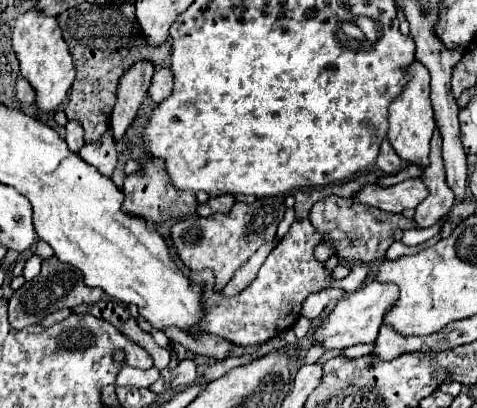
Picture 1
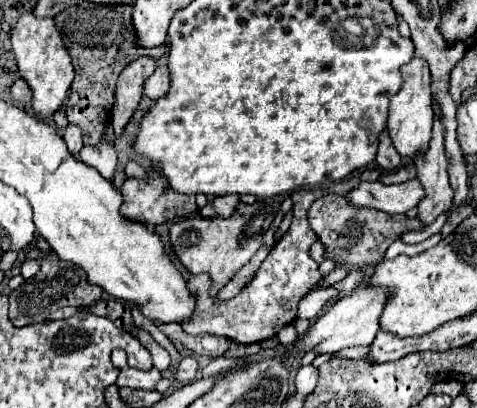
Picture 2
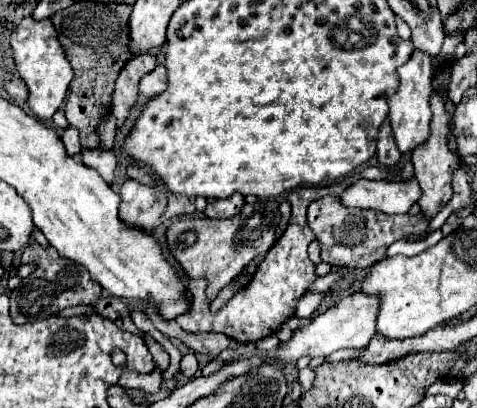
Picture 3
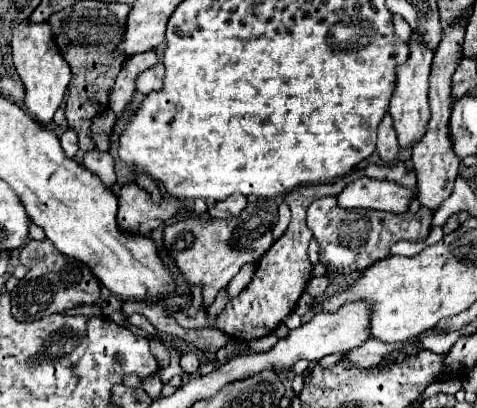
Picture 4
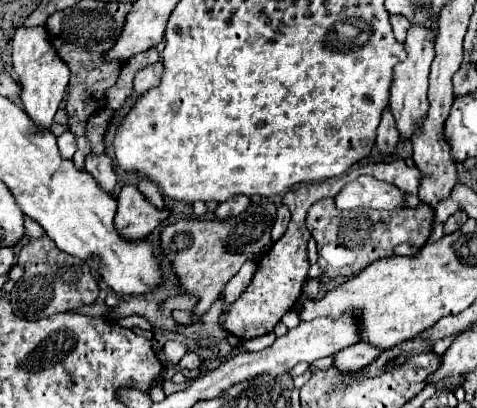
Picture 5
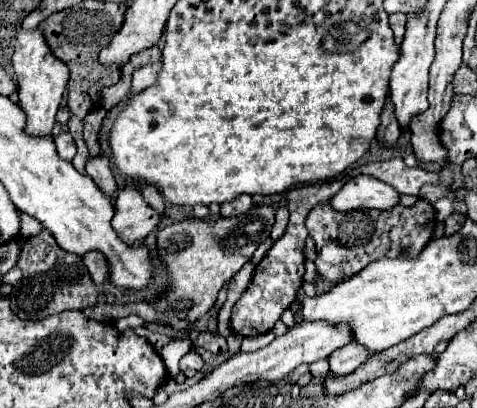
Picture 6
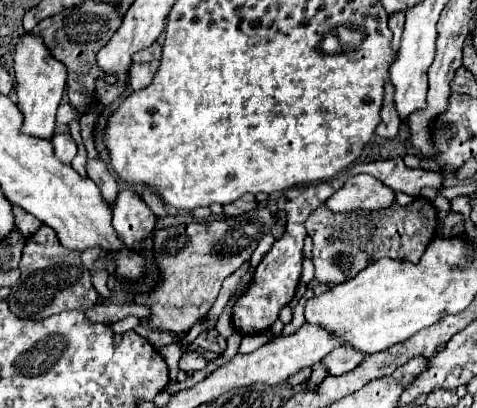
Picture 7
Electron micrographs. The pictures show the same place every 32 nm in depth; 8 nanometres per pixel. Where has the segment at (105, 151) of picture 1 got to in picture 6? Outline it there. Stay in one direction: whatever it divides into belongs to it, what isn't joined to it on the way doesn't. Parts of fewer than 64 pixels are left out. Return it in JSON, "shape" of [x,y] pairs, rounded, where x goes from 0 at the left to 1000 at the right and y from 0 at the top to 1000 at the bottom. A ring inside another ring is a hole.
{"shape":[[[205,382],[205,387],[189,387],[180,397],[180,426],[201,446],[201,456],[226,480],[226,485],[239,485],[243,480],[243,441],[235,431],[235,417],[226,407],[226,392]]]}

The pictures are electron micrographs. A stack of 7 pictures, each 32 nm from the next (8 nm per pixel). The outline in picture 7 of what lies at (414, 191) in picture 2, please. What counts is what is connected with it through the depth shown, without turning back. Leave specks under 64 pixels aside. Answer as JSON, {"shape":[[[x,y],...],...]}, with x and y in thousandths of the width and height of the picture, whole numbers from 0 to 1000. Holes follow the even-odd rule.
{"shape":[[[751,426],[721,446],[679,500],[696,520],[746,520],[746,515],[801,515],[826,495],[826,466],[805,456],[776,426]]]}

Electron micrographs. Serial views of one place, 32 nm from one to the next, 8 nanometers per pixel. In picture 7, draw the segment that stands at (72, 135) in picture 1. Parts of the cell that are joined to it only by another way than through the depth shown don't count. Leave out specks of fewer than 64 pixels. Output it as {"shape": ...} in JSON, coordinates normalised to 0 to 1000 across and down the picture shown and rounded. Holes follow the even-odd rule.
{"shape":[[[113,328],[109,353],[113,353],[113,382],[126,397],[147,402],[151,387],[159,382],[159,348],[155,348],[155,338],[147,328]]]}

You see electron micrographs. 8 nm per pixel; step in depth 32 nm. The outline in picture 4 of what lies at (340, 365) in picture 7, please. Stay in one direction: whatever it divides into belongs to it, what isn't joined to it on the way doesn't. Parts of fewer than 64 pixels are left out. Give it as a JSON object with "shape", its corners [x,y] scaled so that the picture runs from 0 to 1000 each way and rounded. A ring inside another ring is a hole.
{"shape":[[[771,833],[771,838],[730,858],[713,877],[713,892],[738,892],[738,897],[751,897],[751,902],[776,902],[776,897],[788,897],[822,858],[834,858],[839,848],[843,843],[801,843],[792,833]]]}

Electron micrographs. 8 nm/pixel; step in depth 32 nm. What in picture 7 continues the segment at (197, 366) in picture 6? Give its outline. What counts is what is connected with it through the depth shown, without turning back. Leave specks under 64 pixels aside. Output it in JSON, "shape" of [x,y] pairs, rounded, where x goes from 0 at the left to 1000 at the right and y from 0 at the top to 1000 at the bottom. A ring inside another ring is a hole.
{"shape":[[[407,858],[407,863],[394,863],[377,877],[377,907],[390,907],[390,912],[407,912],[407,907],[428,907],[432,902],[432,877]]]}

